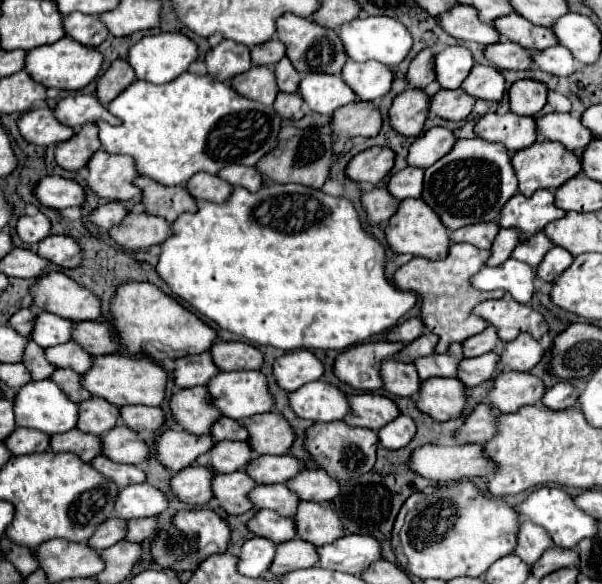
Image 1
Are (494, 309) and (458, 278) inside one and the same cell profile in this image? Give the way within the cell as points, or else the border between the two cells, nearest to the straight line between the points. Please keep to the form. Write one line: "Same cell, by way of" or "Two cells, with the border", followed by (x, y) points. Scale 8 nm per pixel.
Two cells, with the border (489, 325), (483, 318), (473, 315), (472, 310), (478, 304), (480, 304), (480, 302), (489, 299), (505, 298), (508, 296)

